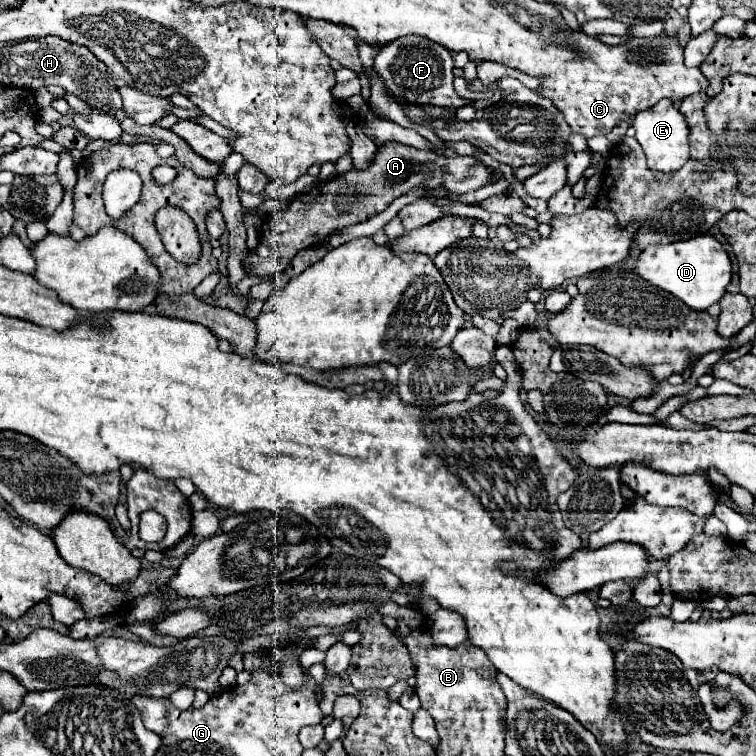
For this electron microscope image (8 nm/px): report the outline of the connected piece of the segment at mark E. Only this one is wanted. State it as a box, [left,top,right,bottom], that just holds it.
[633,99,689,173]

